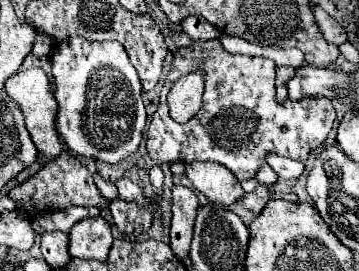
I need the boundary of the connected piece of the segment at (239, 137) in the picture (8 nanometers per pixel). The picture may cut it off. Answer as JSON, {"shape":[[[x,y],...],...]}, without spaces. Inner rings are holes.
{"shape":[[[218,39],[192,43],[186,49],[178,49],[160,93],[160,105],[148,125],[146,145],[150,157],[162,163],[216,161],[226,165],[238,177],[238,181],[254,179],[256,171],[266,163],[268,153],[306,163],[310,153],[326,141],[332,129],[332,123],[336,119],[334,105],[330,99],[282,101],[282,105],[278,105],[274,69],[276,65],[270,59],[226,53]],[[200,63],[206,71],[202,107],[194,119],[184,125],[176,125],[170,117],[166,95],[176,79],[190,73]]]}

